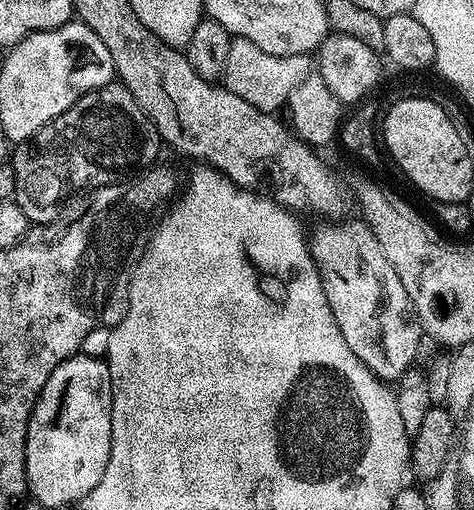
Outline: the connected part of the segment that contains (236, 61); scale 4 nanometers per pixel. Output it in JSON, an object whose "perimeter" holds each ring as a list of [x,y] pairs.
{"perimeter":[[[236,37],[229,40],[229,56],[225,66],[223,85],[235,97],[243,97],[247,105],[255,105],[255,109],[277,113],[288,104],[291,93],[299,81],[311,74],[311,59],[309,55],[276,55],[263,53],[259,45],[246,39]]]}

